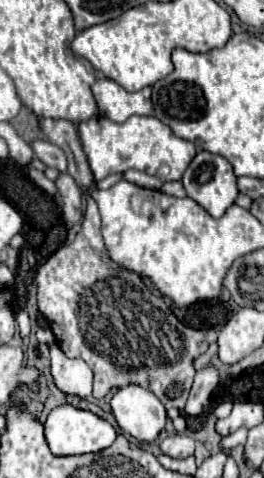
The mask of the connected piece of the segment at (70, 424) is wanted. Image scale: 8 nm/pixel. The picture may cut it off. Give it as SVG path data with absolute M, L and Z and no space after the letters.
M60 405L60 407L52 409L44 423L44 431L46 431L46 441L50 445L50 451L54 455L96 453L96 451L110 447L116 439L116 431L108 421L104 421L102 417L98 417L92 411L84 411L84 409L78 409L72 405Z

